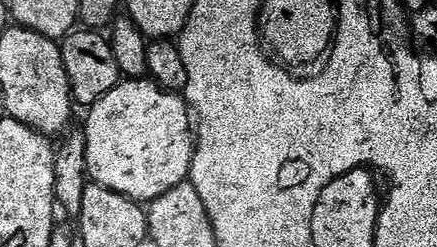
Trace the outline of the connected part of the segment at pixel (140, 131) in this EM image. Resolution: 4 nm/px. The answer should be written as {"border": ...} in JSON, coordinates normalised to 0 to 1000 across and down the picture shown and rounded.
{"border":[[[281,316],[265,356],[240,381],[240,397],[206,425],[201,453],[208,457],[199,470],[199,522],[188,522],[185,547],[195,559],[197,709],[215,741],[297,810],[343,818],[435,717],[437,644],[446,619],[442,470],[412,377],[366,356],[343,316]]]}

